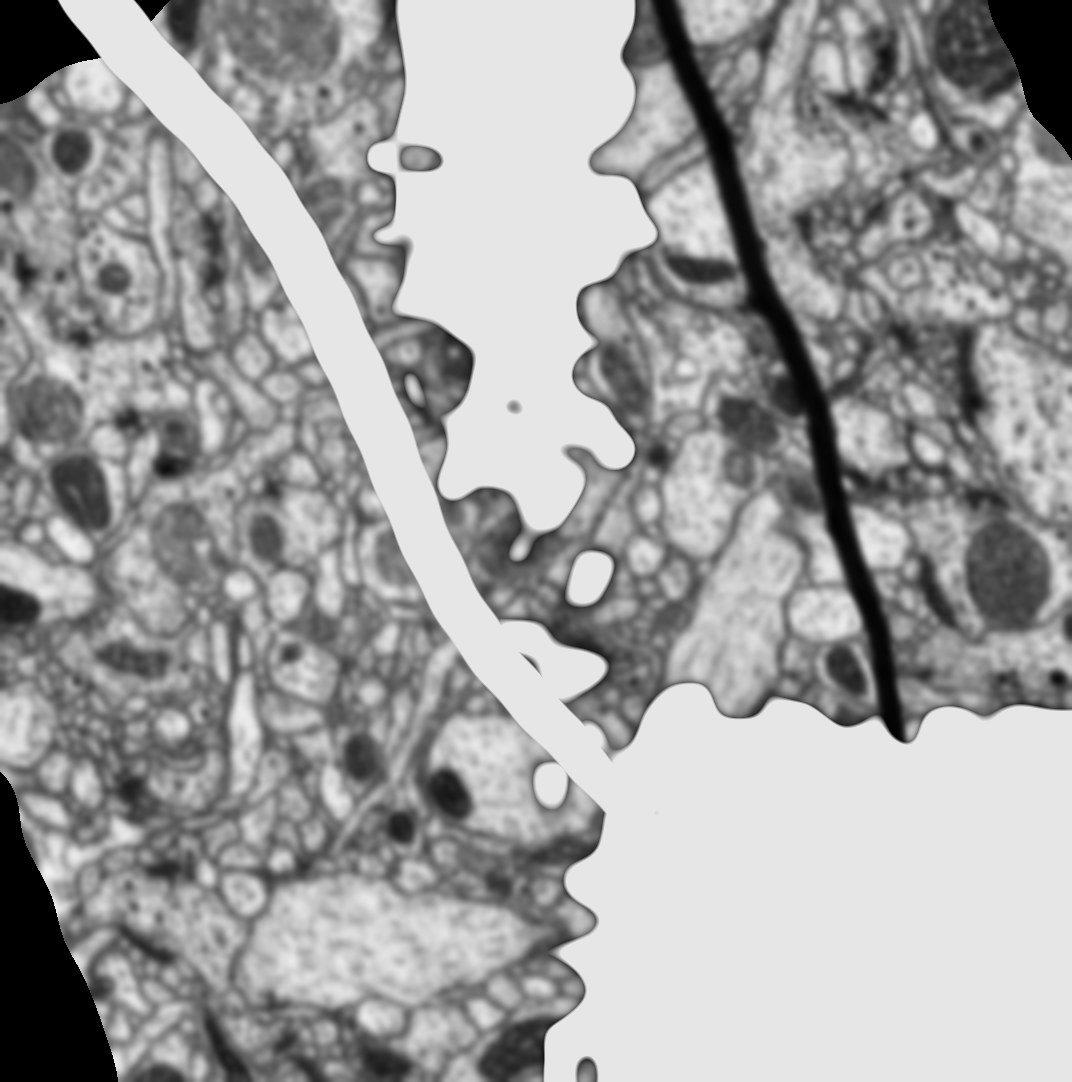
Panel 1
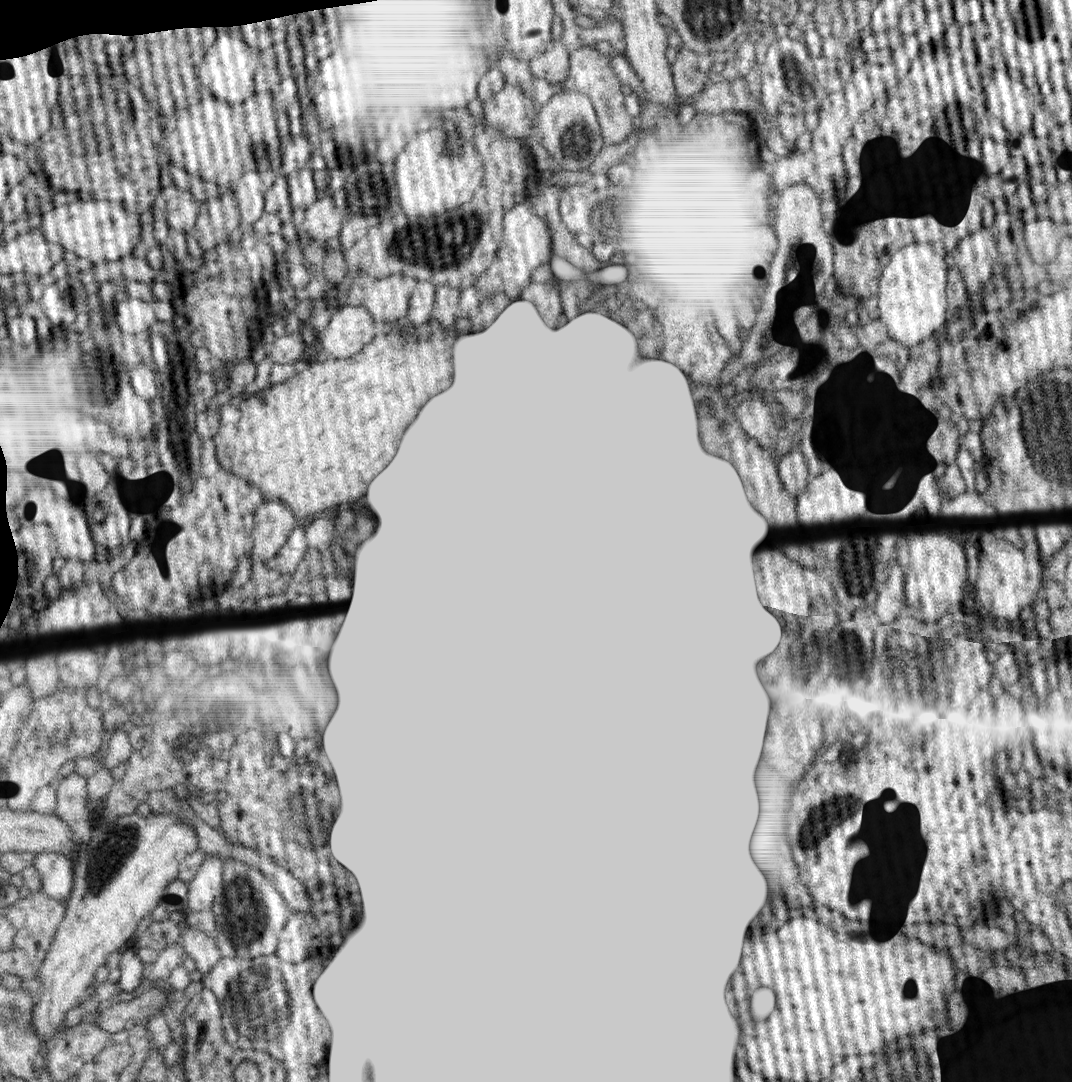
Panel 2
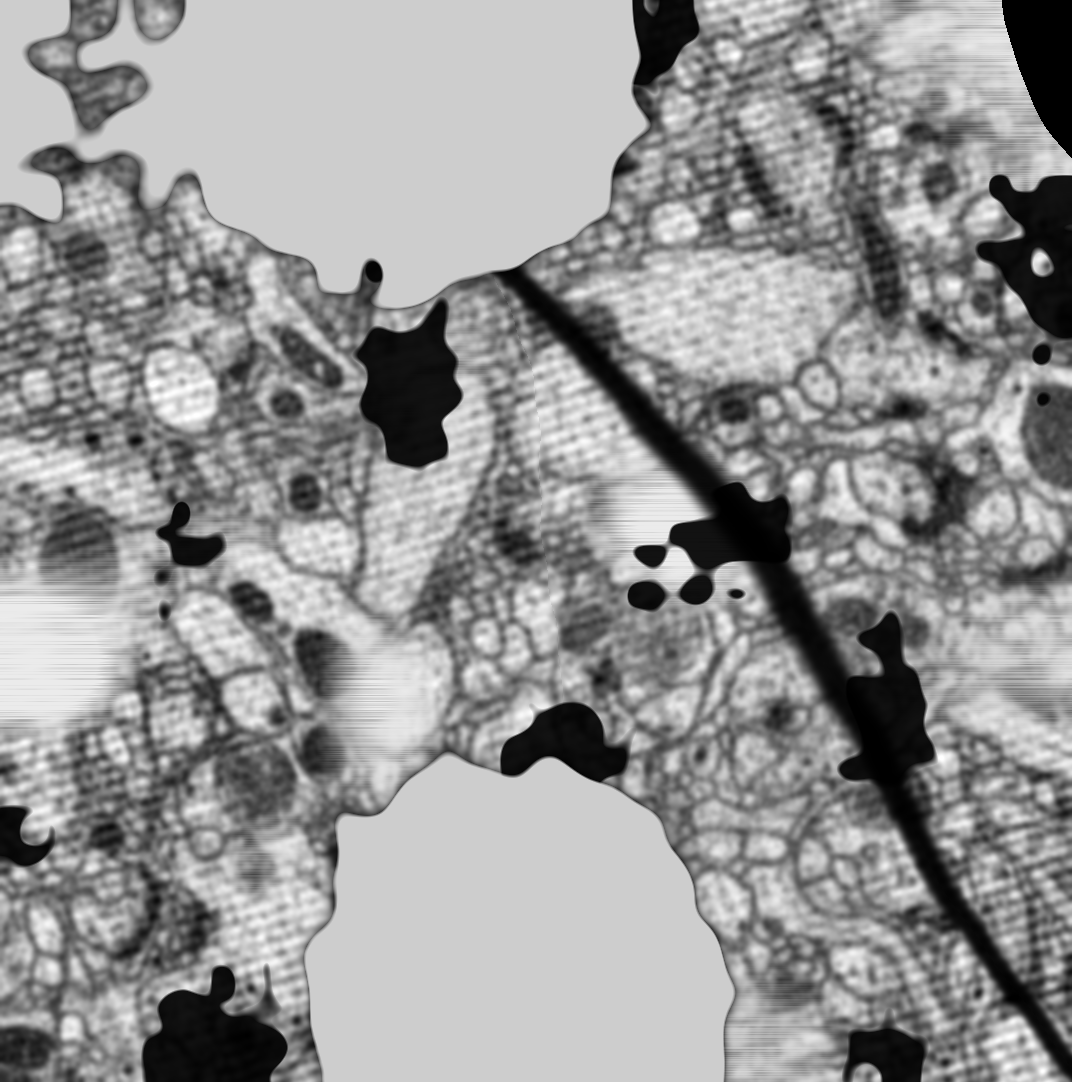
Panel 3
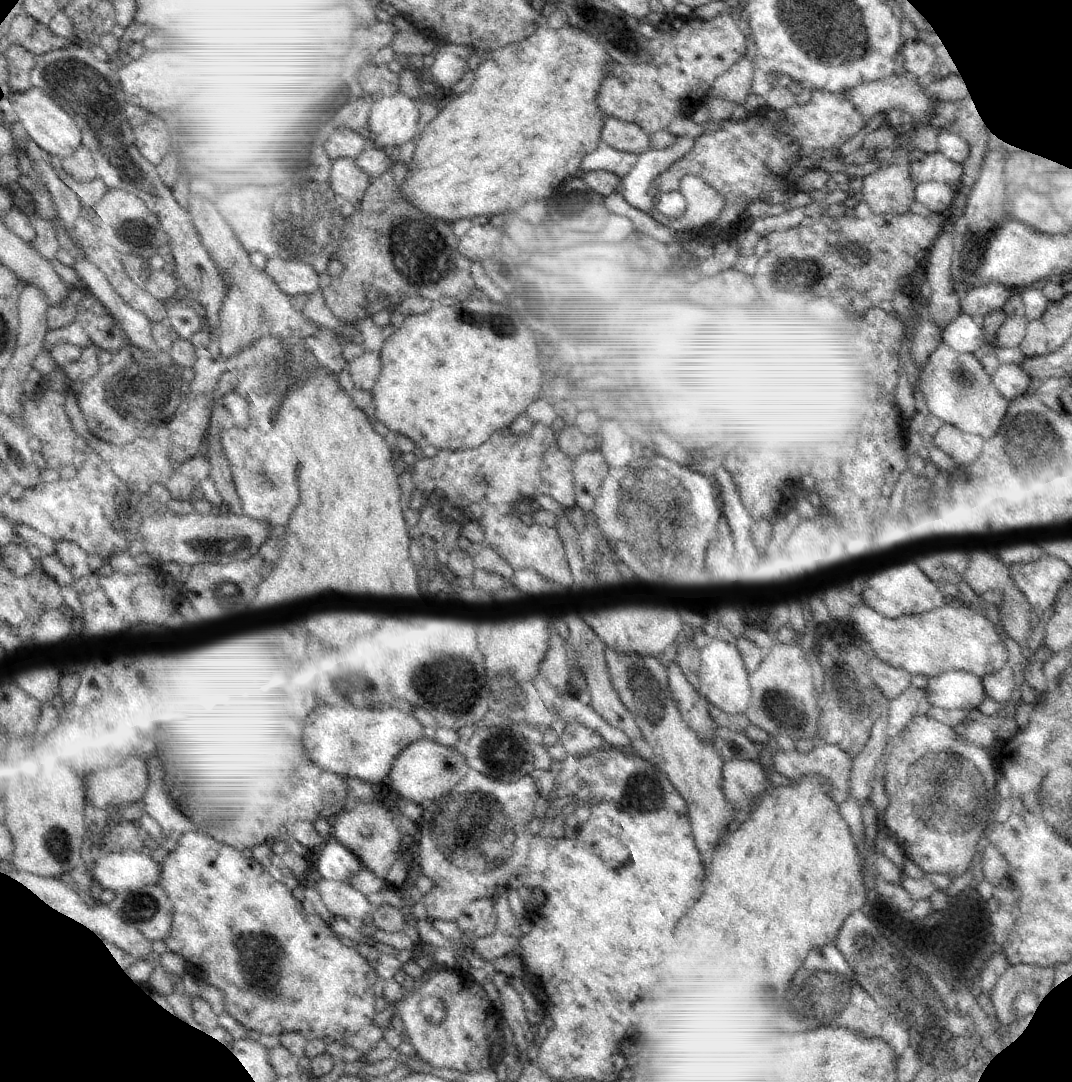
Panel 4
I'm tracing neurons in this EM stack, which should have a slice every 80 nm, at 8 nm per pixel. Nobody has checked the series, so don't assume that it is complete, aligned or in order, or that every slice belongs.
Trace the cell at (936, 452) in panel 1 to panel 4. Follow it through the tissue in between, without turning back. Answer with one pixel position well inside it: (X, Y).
(335, 862)

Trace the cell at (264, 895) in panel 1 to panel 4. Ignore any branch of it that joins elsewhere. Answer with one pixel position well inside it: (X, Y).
(616, 132)

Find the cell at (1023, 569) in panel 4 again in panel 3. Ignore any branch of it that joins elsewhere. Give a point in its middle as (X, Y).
(836, 1001)

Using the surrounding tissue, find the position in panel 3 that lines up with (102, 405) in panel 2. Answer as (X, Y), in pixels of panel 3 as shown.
(946, 205)

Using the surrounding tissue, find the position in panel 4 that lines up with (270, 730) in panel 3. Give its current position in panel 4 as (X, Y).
(451, 779)

